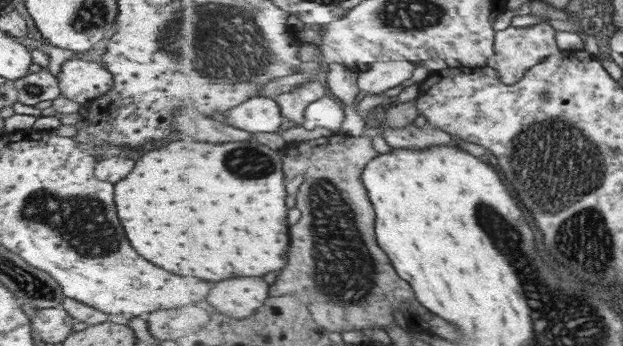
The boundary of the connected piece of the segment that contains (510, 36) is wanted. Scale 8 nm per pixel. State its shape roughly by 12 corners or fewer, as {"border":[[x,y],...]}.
{"border":[[546,21],[496,32],[488,66],[514,85],[563,52]]}

